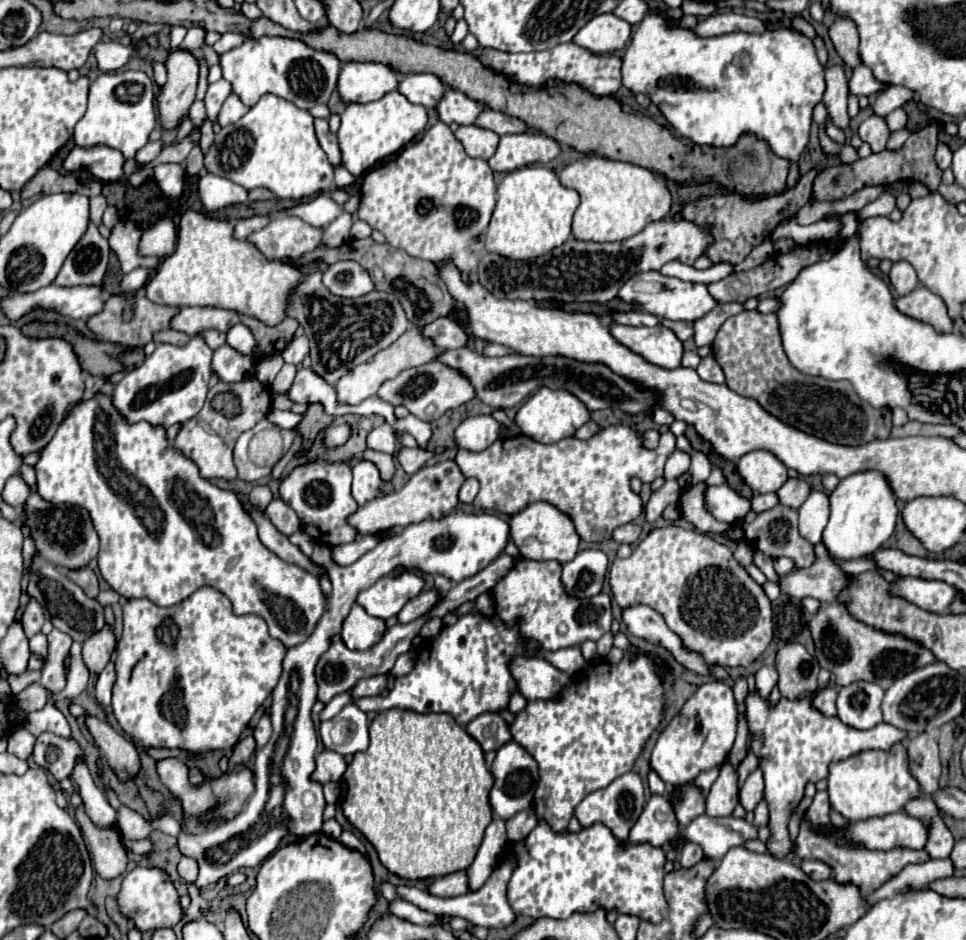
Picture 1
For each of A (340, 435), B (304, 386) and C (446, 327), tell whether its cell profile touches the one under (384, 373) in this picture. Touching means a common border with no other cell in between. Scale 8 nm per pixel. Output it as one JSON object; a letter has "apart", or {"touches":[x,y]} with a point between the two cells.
{"A":"apart","B":{"touches":[335,397]},"C":{"touches":[428,339]}}

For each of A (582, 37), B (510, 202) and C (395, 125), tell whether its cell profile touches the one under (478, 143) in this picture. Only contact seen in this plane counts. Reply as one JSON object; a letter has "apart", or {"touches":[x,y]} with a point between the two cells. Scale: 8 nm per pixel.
{"A":"apart","B":"apart","C":"apart"}

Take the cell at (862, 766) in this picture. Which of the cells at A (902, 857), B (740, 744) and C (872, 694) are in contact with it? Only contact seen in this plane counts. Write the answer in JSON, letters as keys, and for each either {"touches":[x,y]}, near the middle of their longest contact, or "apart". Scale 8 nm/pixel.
{"A":{"touches":[828,798]},"B":"apart","C":"apart"}

